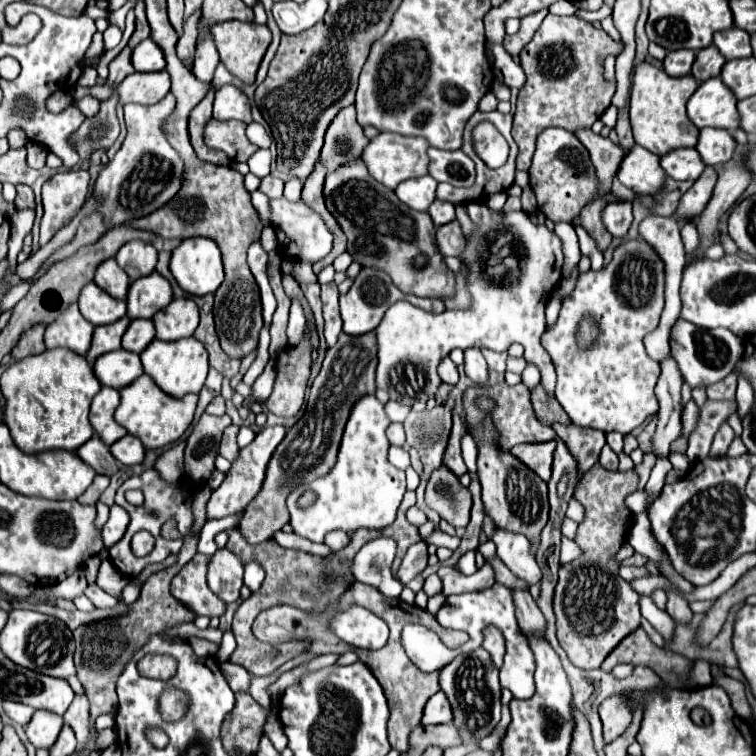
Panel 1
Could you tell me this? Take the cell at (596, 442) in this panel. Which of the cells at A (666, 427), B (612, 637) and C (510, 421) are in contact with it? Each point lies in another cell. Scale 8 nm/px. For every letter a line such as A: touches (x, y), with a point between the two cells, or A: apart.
A: apart
B: touches (590, 468)
C: touches (554, 431)

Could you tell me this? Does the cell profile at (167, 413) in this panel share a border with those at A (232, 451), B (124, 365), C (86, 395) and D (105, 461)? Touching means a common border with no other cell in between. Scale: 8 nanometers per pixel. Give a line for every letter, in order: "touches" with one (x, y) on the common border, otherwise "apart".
A: apart
B: touches (132, 381)
C: apart
D: apart

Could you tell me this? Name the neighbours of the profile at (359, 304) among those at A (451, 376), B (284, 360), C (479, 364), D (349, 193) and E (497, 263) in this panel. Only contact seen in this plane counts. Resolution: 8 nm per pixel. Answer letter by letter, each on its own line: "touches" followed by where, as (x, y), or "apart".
A: apart
B: apart
C: apart
D: touches (398, 287)
E: touches (412, 304)

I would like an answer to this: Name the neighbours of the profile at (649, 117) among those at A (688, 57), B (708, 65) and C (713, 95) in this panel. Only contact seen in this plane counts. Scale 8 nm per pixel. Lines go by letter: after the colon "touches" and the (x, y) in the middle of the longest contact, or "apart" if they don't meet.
A: touches (673, 76)
B: touches (694, 77)
C: touches (686, 111)

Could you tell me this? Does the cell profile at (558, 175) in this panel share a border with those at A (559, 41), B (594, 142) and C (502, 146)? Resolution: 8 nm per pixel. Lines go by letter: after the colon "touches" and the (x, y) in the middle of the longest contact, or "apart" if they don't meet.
A: touches (536, 139)
B: touches (590, 160)
C: apart

